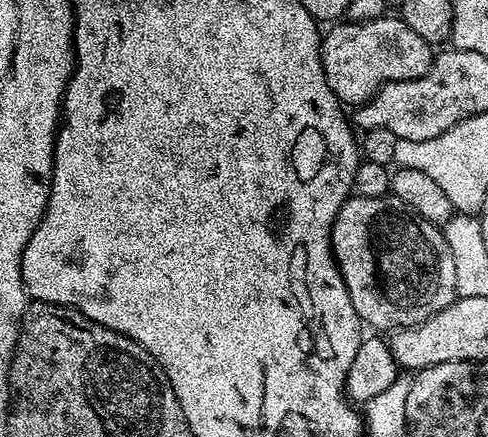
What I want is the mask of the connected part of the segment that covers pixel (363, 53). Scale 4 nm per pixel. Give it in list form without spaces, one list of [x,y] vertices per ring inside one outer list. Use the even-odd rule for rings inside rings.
[[[383,16],[362,23],[340,20],[323,31],[320,40],[322,68],[341,103],[367,102],[388,82],[421,78],[432,67],[433,43],[422,40],[422,36],[413,32],[400,17],[390,17]]]

